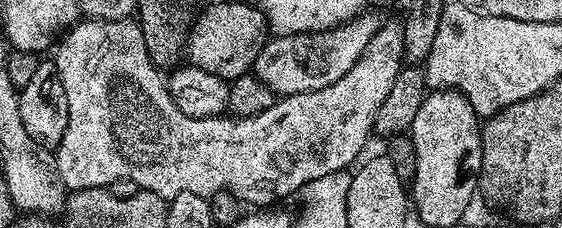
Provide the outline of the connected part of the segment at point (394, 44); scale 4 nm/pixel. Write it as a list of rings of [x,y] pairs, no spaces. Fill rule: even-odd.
[[[81,18],[79,22],[68,28],[63,38],[59,40],[55,51],[54,62],[57,73],[60,75],[62,87],[65,89],[66,101],[69,103],[69,119],[66,121],[65,132],[62,133],[61,144],[58,145],[54,154],[60,180],[64,182],[65,188],[69,192],[94,189],[95,187],[108,189],[119,179],[129,179],[136,183],[137,188],[158,193],[166,200],[173,199],[178,193],[191,192],[211,197],[220,191],[228,191],[234,197],[238,197],[241,204],[253,203],[251,206],[256,209],[264,209],[269,205],[279,204],[276,203],[279,199],[284,199],[287,195],[294,194],[295,191],[296,194],[303,192],[304,187],[310,181],[318,181],[318,177],[326,177],[330,173],[338,173],[351,168],[365,154],[365,152],[363,153],[364,146],[368,143],[368,134],[370,136],[373,134],[378,109],[382,109],[382,101],[386,101],[390,89],[394,89],[394,81],[398,77],[401,67],[405,66],[406,63],[403,22],[388,23],[386,21],[381,24],[378,33],[374,33],[374,37],[370,37],[370,45],[366,45],[366,49],[362,53],[362,57],[358,57],[354,69],[350,69],[350,73],[346,73],[346,77],[338,77],[338,81],[334,81],[334,85],[326,85],[326,89],[314,89],[310,93],[294,93],[277,98],[276,103],[270,105],[270,109],[266,109],[254,117],[238,119],[235,117],[216,118],[208,116],[205,119],[199,119],[198,117],[186,116],[185,113],[182,113],[182,109],[175,104],[175,101],[171,99],[165,76],[162,74],[161,68],[152,62],[150,53],[146,49],[146,41],[142,37],[140,24],[131,18],[115,19],[114,21]]]

